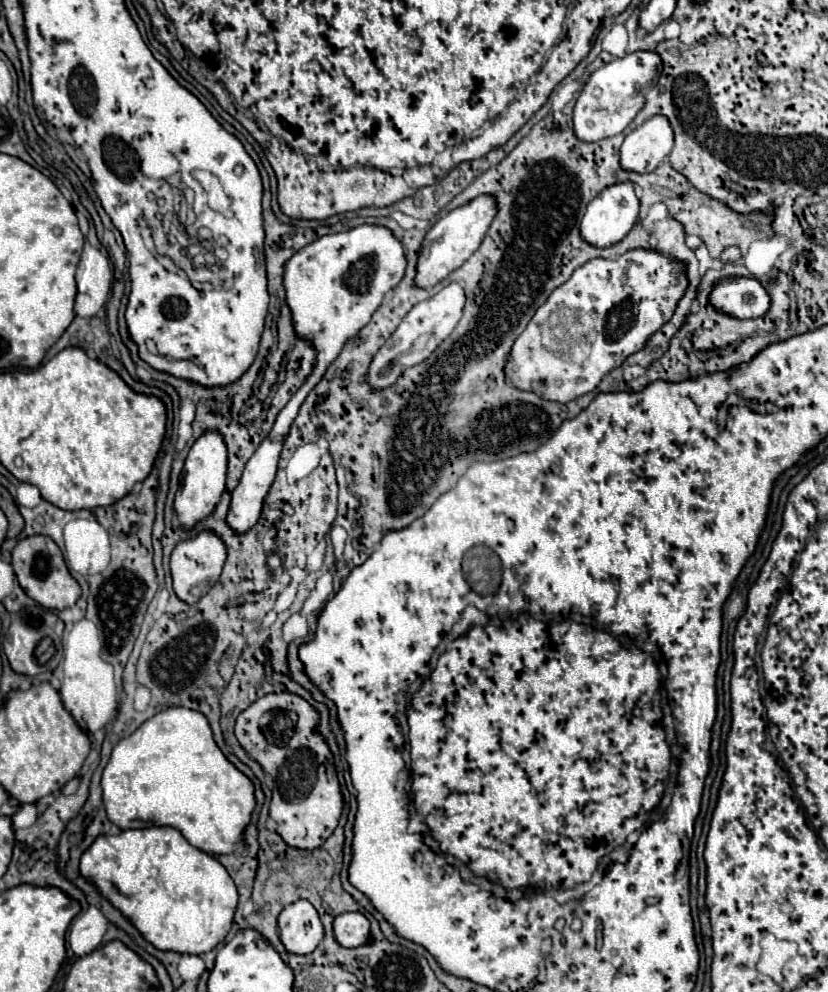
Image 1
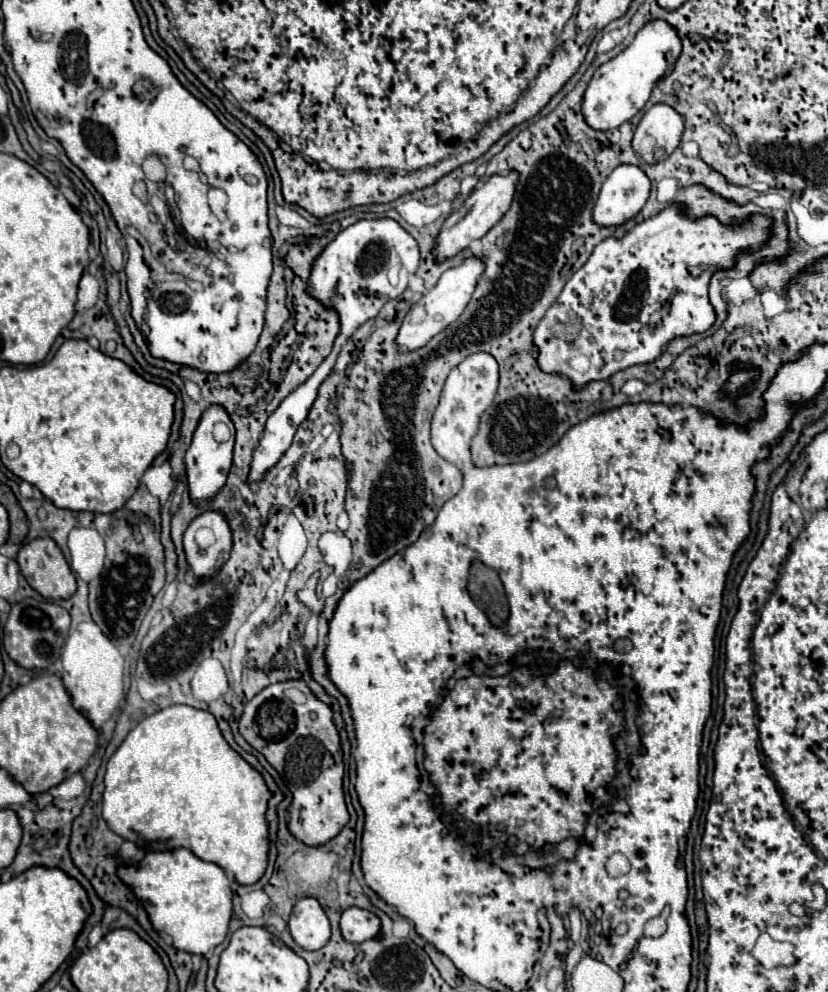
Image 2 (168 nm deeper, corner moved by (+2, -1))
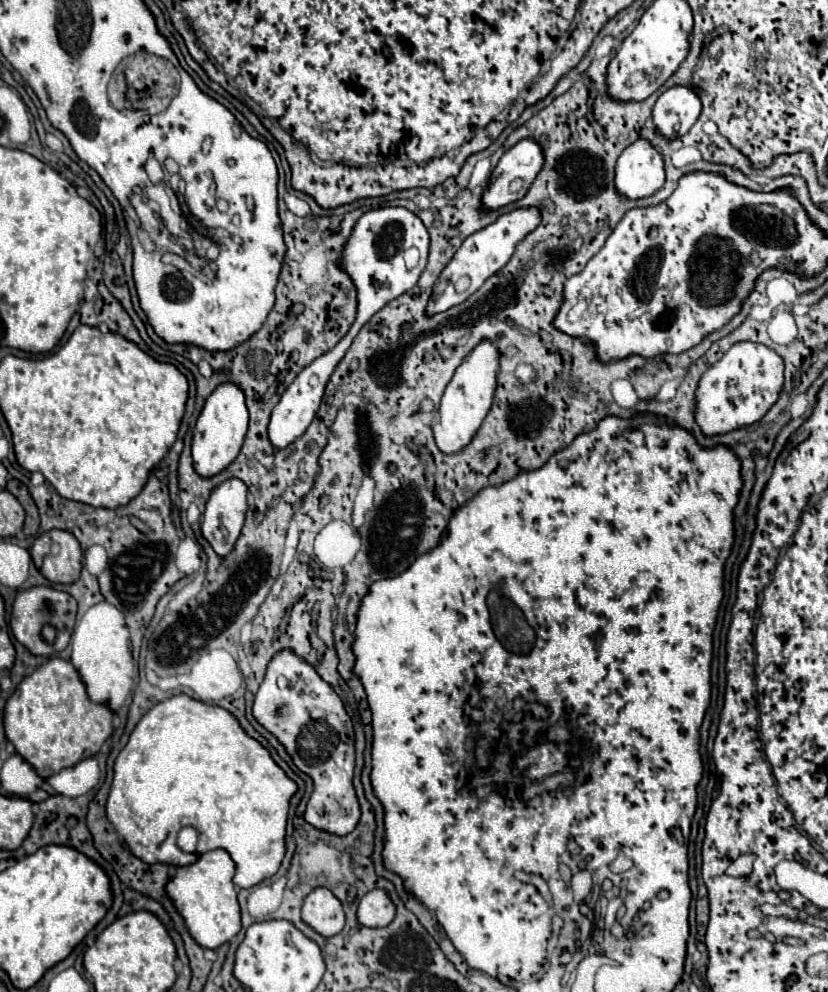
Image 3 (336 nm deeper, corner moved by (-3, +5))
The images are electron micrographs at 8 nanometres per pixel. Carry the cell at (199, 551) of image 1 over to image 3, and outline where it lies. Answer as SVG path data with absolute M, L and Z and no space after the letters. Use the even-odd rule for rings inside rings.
M232 477L212 489L202 519L202 535L220 557L232 551L244 525L246 511L248 487L240 479Z

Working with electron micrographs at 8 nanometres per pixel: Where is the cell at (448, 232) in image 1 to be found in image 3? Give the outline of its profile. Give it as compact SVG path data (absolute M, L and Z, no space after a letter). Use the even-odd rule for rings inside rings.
M528 137L528 139L522 139L518 141L514 147L510 147L498 161L498 165L494 167L492 175L490 175L490 183L482 195L482 203L484 203L484 209L498 209L498 207L504 207L508 203L514 203L514 201L520 201L526 191L530 189L532 181L536 179L536 175L540 173L544 165L544 153L542 153L542 145Z

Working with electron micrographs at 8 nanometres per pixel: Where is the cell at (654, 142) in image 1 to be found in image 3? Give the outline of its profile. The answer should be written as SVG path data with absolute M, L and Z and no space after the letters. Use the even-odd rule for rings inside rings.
M674 85L658 97L652 119L662 135L674 139L690 131L700 111L702 111L702 103L698 93L692 87Z

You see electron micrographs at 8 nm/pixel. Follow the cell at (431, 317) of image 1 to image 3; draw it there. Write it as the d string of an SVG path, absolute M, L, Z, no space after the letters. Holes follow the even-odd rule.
M518 207L510 213L500 215L488 227L484 227L484 229L472 233L470 237L466 237L464 243L460 245L460 249L456 251L456 255L452 257L452 261L446 265L446 269L438 277L436 285L434 285L434 293L432 293L432 299L428 303L428 315L434 315L434 313L446 311L454 305L460 305L474 291L478 291L488 277L498 273L510 261L512 253L516 251L516 245L528 233L532 233L532 229L536 229L540 225L540 221L542 221L540 209L536 209L536 207Z

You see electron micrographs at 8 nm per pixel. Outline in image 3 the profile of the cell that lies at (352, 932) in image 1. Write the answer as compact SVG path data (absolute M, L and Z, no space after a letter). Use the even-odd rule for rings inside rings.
M372 889L358 907L358 921L366 927L386 927L396 917L396 905L384 889Z

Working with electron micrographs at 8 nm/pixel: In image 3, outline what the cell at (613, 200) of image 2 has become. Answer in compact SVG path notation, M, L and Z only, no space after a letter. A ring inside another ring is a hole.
M638 139L628 145L616 163L616 189L628 199L656 193L666 181L662 153L648 141Z

